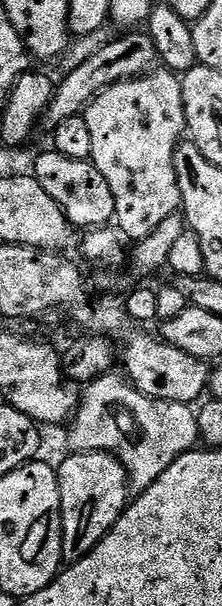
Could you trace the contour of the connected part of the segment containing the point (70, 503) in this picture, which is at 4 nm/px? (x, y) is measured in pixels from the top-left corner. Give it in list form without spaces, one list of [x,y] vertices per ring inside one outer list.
[[[85,450],[69,453],[64,463],[59,463],[56,475],[60,489],[60,515],[62,516],[62,556],[71,564],[82,560],[114,528],[114,524],[124,515],[130,505],[128,474],[119,460],[103,450]]]

